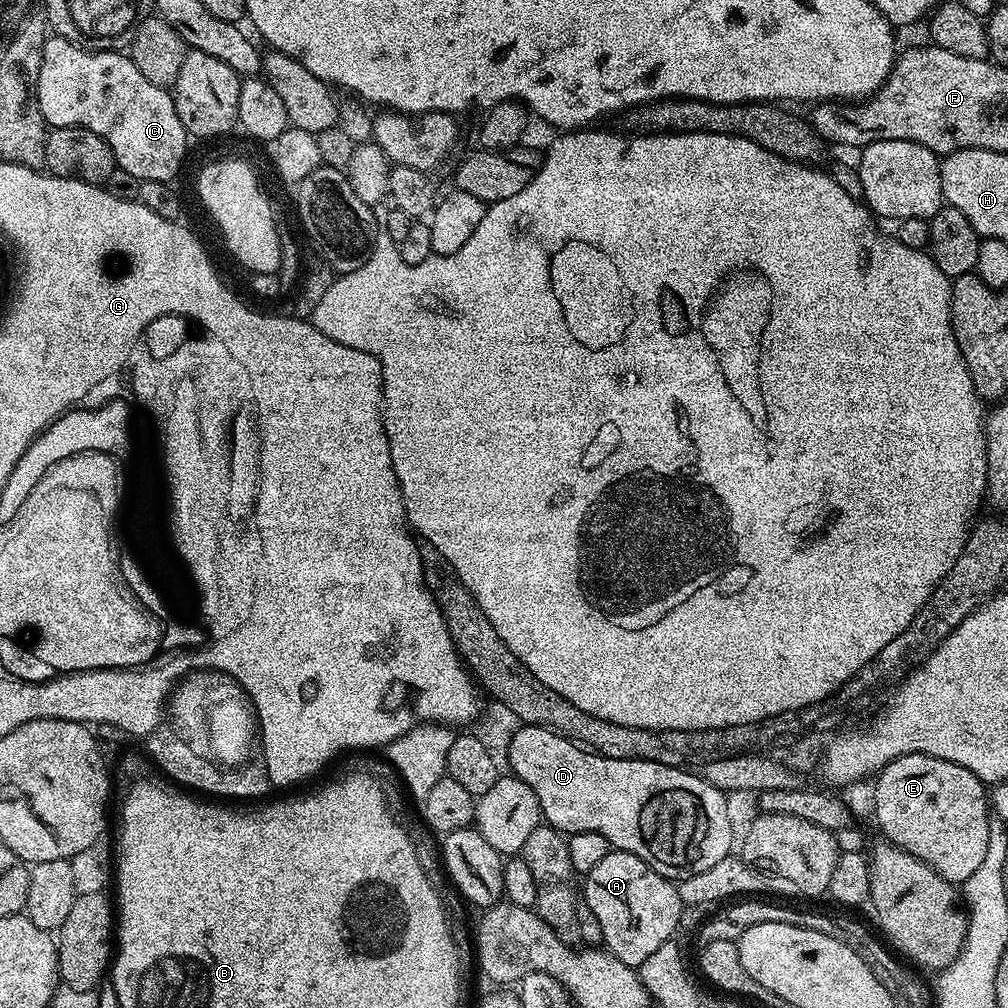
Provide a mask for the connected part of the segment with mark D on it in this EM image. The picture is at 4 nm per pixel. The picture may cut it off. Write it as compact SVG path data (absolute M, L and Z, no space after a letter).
M526 724L517 730L514 734L513 741L510 742L509 750L509 769L511 775L518 777L522 782L526 782L526 786L530 786L530 790L534 790L534 794L540 803L540 815L553 828L565 834L574 832L593 832L594 834L602 834L602 838L606 838L606 842L617 852L629 852L638 858L642 858L642 862L646 862L646 866L650 866L658 874L662 874L667 880L679 882L688 876L694 874L702 874L702 870L710 870L710 866L714 866L714 862L722 862L722 858L726 858L732 851L732 820L728 817L728 804L725 793L718 791L714 786L710 786L710 782L704 780L703 775L694 773L692 770L685 770L683 767L675 768L674 766L666 766L658 762L642 762L641 760L627 760L626 758L606 758L597 752L590 752L586 748L580 747L579 744L572 740L567 740L564 736L559 736L557 732L551 732L548 728L539 728L533 724Z

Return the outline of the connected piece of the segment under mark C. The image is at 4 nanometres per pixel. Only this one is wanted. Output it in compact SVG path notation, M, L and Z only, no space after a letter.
M55 34L49 35L46 46L42 50L42 70L38 70L35 100L41 108L41 114L44 115L44 121L48 126L52 128L85 128L94 134L98 134L98 138L102 138L110 146L110 150L116 159L116 167L126 170L126 174L134 174L134 178L138 178L140 181L163 180L172 182L176 180L180 155L184 153L184 149L190 146L189 134L182 126L182 118L178 118L171 91L167 88L154 86L154 82L150 82L150 78L146 78L146 74L142 74L142 70L138 70L138 66L134 66L131 55L124 53L123 56L120 50L85 50L79 44L70 42L66 38Z

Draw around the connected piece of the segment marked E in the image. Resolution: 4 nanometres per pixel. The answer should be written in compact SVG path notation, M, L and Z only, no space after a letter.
M906 754L902 758L898 758L886 765L875 777L874 783L876 783L876 824L880 827L881 834L884 835L881 837L887 843L906 850L906 854L914 854L914 858L926 862L926 866L930 866L939 876L946 878L950 883L957 886L963 885L964 880L970 878L970 874L974 874L974 870L978 870L978 866L982 863L982 858L986 858L990 796L986 791L986 785L970 770L966 770L966 766L954 766L954 762L946 762L946 758L930 758L926 754Z

